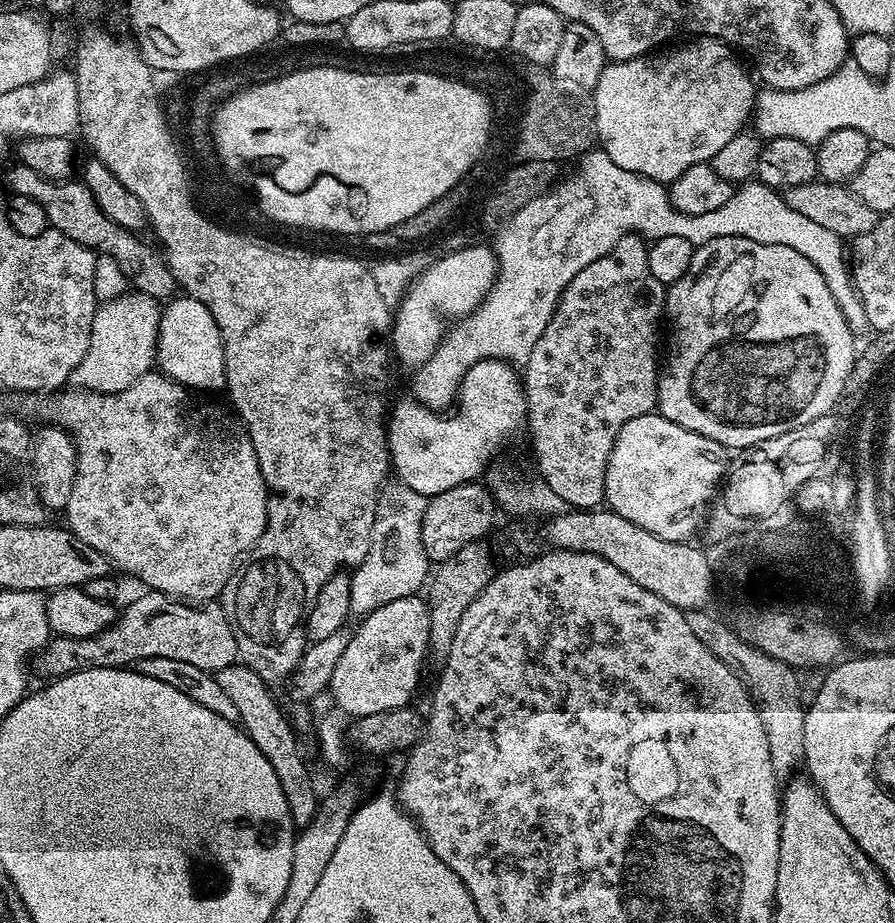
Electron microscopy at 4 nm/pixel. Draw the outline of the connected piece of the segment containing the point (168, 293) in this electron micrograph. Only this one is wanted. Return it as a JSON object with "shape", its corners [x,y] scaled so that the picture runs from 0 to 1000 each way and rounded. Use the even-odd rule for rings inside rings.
{"shape":[[[18,176],[6,189],[9,208],[25,215],[38,215],[47,228],[51,228],[54,246],[59,251],[74,254],[74,258],[83,258],[92,267],[102,269],[112,277],[122,277],[134,289],[134,296],[140,304],[151,315],[160,321],[171,321],[172,324],[187,327],[198,320],[199,309],[194,297],[189,293],[182,276],[173,268],[169,269],[153,252],[132,245],[107,222],[105,210],[101,210],[92,197],[73,197],[70,195],[53,195],[47,189],[34,184],[34,180]]]}

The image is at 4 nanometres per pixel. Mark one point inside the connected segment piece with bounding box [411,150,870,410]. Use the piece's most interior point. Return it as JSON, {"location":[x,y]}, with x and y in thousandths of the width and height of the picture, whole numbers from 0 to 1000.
{"location":[646,238]}

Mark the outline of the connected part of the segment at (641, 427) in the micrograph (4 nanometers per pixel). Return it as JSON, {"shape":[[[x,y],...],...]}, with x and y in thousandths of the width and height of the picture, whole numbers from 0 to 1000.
{"shape":[[[730,444],[717,449],[713,453],[704,453],[695,466],[691,466],[691,475],[686,479],[686,488],[682,488],[682,496],[677,505],[677,531],[675,541],[678,549],[685,555],[695,557],[695,561],[704,561],[708,570],[717,570],[717,574],[726,574],[726,579],[735,579],[735,583],[744,583],[744,587],[769,587],[774,584],[778,575],[788,571],[793,554],[793,547],[802,536],[802,530],[810,519],[816,507],[816,494],[808,481],[798,479],[784,470],[775,470],[775,466],[766,466],[766,462],[758,462],[758,457],[749,457],[749,453],[737,450],[736,445]]]}

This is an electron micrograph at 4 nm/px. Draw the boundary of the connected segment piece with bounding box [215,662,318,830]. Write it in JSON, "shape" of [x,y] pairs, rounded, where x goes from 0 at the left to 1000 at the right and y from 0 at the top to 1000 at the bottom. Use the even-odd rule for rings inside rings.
{"shape":[[[265,717],[240,729],[244,743],[259,757],[266,768],[267,783],[278,800],[297,817],[297,826],[306,830],[306,839],[311,839],[311,847],[315,852],[315,860],[320,860],[320,873],[326,883],[326,891],[332,898],[340,898],[351,886],[355,870],[353,849],[344,837],[344,828],[335,816],[335,806],[331,803],[332,790],[327,789],[323,777],[316,776],[315,769],[309,765],[303,750],[303,744],[286,727],[270,718]]]}

